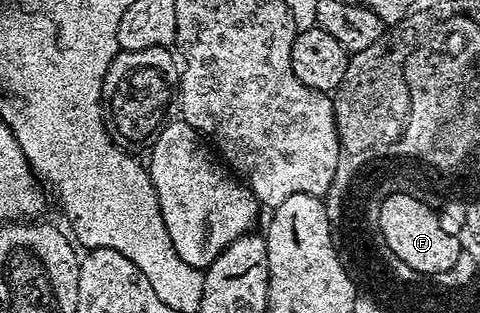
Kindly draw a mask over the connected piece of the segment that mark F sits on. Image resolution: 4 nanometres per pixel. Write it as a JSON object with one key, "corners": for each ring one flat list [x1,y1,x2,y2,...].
{"corners":[[405,197,390,198,382,210,382,229,385,229,387,246,400,260,408,262,410,268,415,268,418,272,445,272,455,264,462,248,458,235,448,228,450,229,443,221,442,215,423,201,414,202,412,198]]}

